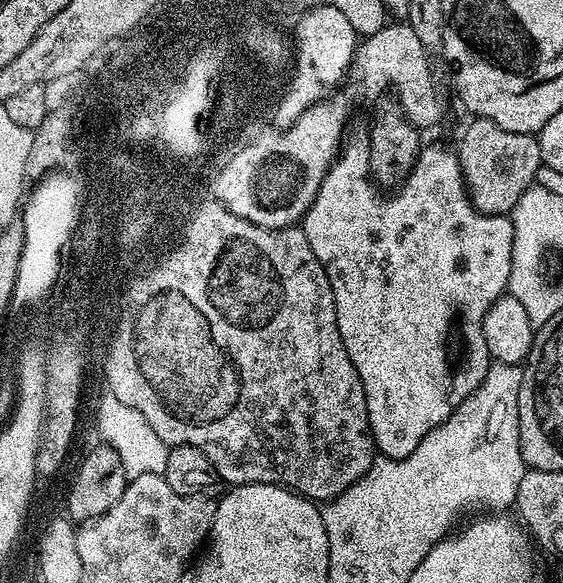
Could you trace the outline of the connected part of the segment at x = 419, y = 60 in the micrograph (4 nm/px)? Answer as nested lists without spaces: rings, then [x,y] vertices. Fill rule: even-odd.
[[[392,20],[389,21],[382,29],[373,34],[367,35],[357,45],[356,55],[352,58],[352,68],[348,72],[347,81],[352,82],[352,90],[356,94],[365,94],[368,98],[379,99],[387,86],[392,86],[395,101],[398,103],[404,115],[421,128],[427,126],[436,126],[444,118],[444,98],[440,95],[440,86],[436,83],[436,74],[432,71],[433,59],[430,57],[428,49],[418,40],[414,33],[414,28],[408,26],[407,21]]]

